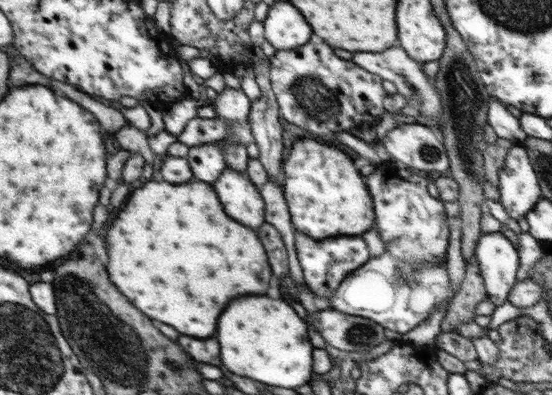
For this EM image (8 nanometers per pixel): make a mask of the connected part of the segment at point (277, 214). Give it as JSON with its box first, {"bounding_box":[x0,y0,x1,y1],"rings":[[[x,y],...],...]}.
{"bounding_box":[260,179,302,282],"rings":[[[268,179],[268,184],[260,187],[260,196],[264,200],[264,220],[270,222],[278,230],[278,234],[280,234],[286,250],[288,250],[290,276],[296,282],[300,282],[302,280],[302,274],[300,274],[300,266],[298,266],[296,256],[294,256],[294,228],[290,224],[290,218],[288,218],[288,212],[286,212],[286,204],[284,204],[282,192],[280,192],[280,188],[278,188],[278,185],[274,181]]]}

